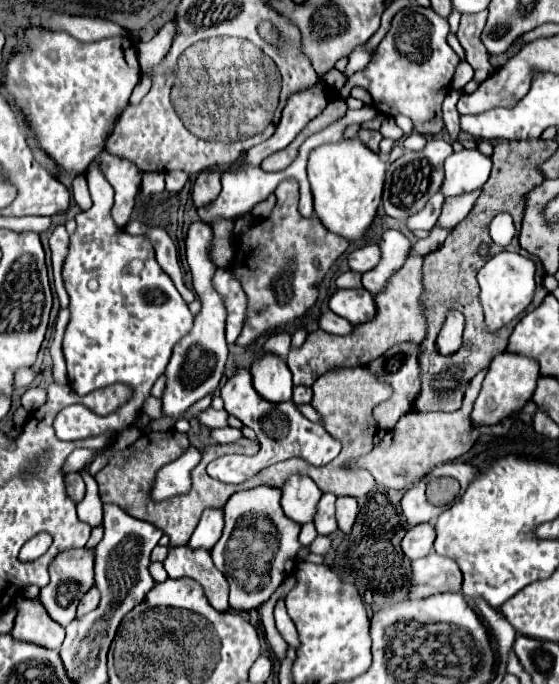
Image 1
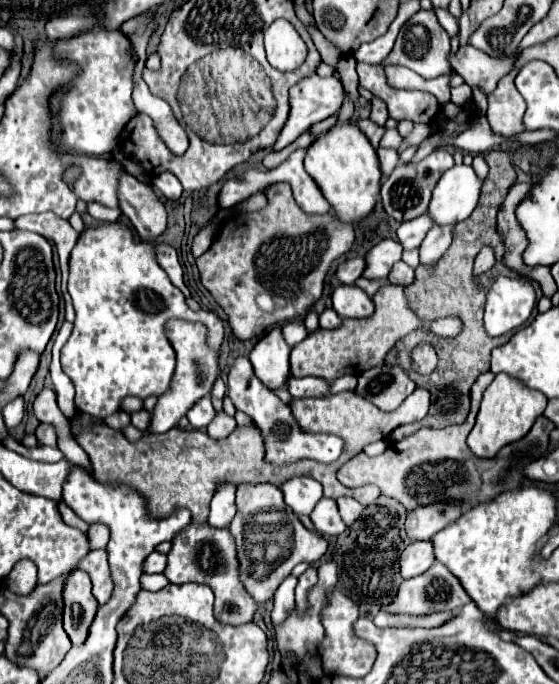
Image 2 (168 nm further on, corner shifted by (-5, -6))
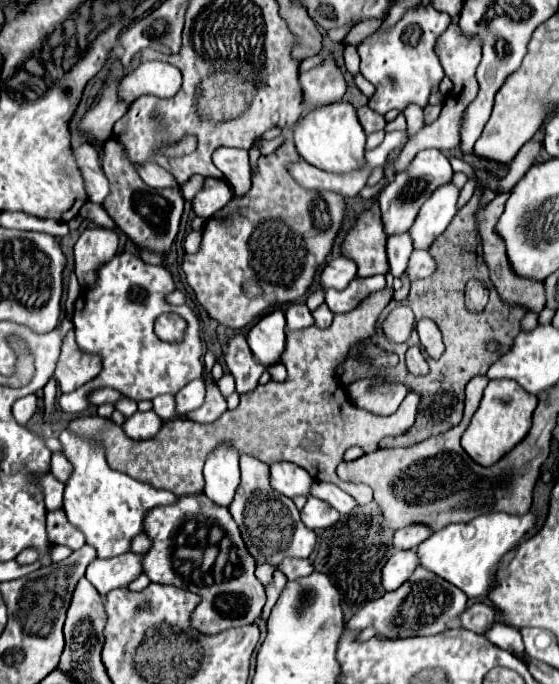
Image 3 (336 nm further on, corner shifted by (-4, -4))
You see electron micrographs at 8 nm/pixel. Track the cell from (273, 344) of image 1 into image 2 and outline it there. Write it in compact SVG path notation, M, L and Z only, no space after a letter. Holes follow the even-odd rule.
M290 320L282 326L282 332L284 332L284 340L294 346L298 342L302 342L306 336L308 336L308 330L304 326L304 320Z

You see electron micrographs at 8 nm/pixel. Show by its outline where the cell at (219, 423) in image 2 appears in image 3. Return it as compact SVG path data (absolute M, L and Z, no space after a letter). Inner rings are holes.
M213 382L211 386L207 386L207 396L205 396L205 404L203 408L187 414L187 418L195 420L195 422L203 422L203 424L211 424L215 422L223 412L227 412L227 402L221 396L217 384Z

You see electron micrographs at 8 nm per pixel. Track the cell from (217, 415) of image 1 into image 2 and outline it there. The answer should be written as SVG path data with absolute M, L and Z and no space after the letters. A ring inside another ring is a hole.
M204 396L204 398L200 398L200 402L196 402L196 404L188 410L186 416L188 416L190 424L200 430L200 428L206 428L208 422L212 422L214 414L216 414L216 410L214 410L214 406L212 406L212 402L210 402L210 396Z

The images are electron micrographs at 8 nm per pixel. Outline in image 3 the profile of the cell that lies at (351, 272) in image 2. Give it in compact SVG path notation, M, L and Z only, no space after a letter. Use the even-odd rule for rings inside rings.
M335 258L331 260L321 272L323 288L337 288L343 290L353 278L357 276L357 264L351 258Z

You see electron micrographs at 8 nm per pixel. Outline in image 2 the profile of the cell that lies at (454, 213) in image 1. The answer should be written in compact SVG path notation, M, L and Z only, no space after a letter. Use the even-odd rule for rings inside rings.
M432 226L428 230L422 246L418 248L420 264L424 264L430 272L434 270L438 260L448 250L448 246L452 242L452 230L454 230L454 226Z

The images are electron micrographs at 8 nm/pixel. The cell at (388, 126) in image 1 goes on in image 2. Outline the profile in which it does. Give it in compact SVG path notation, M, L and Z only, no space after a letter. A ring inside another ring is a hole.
M386 130L386 134L380 140L382 148L396 148L398 150L400 144L402 144L402 136L396 130Z

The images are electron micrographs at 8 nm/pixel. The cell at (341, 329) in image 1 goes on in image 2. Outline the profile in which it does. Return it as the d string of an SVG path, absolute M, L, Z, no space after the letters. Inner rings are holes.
M328 308L320 314L320 328L330 330L330 328L338 328L340 324L342 324L342 318L332 308Z

